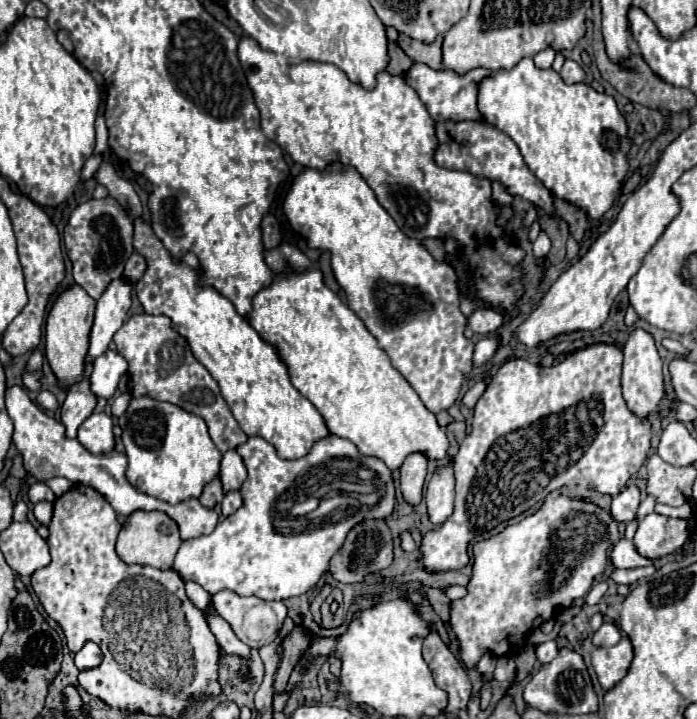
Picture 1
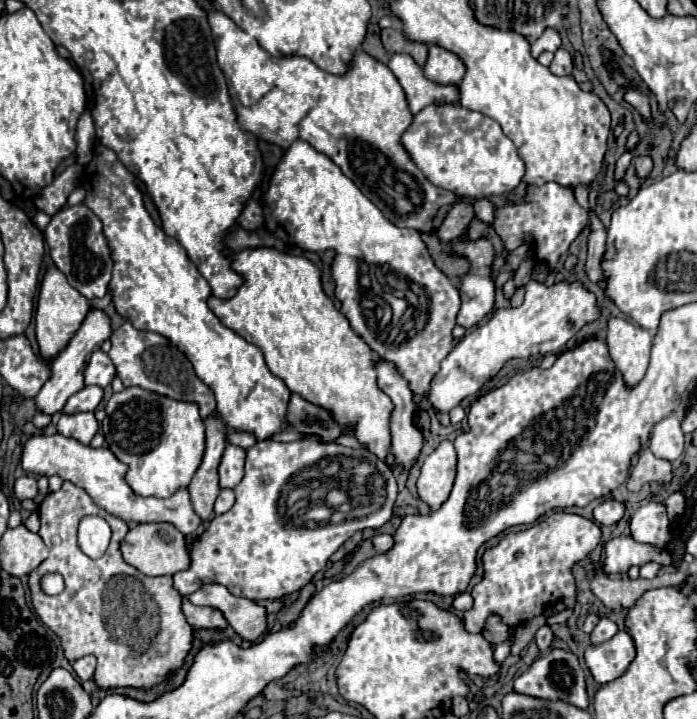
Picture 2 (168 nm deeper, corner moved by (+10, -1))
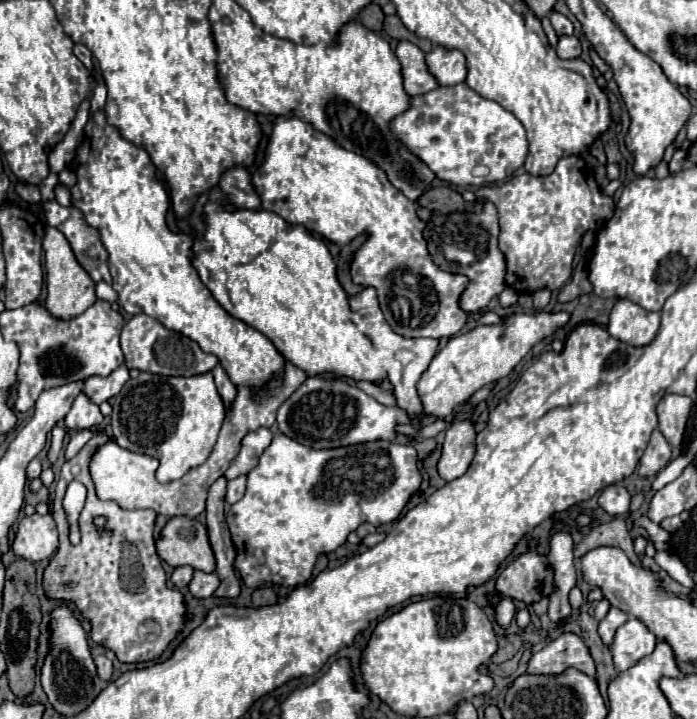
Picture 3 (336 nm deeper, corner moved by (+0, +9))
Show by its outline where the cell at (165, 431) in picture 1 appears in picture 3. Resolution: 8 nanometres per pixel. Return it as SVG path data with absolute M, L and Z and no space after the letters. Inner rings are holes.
M140 372L138 378L128 380L120 394L112 398L112 408L114 412L110 424L114 440L122 448L144 452L152 450L152 440L164 440L158 444L160 466L156 470L156 478L162 484L178 480L192 468L206 462L226 416L210 372L192 378L172 378Z

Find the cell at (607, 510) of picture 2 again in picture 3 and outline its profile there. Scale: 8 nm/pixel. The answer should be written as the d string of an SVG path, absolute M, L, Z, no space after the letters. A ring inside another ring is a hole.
M622 484L606 486L598 498L598 504L610 514L610 516L624 516L630 512L630 494Z

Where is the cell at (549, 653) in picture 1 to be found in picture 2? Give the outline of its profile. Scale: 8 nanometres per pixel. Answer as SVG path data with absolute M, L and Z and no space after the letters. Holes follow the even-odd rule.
M544 624L538 632L536 632L536 644L538 644L538 648L540 650L546 650L548 646L550 646L550 642L552 642L552 630L550 630L550 626L548 624Z

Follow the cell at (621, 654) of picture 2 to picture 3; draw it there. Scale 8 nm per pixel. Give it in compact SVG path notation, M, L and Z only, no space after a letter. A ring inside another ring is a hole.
M632 616L626 624L622 624L616 630L614 642L610 644L616 670L624 672L632 668L640 658L648 656L654 650L654 644L656 644L656 636L648 630L644 622Z

